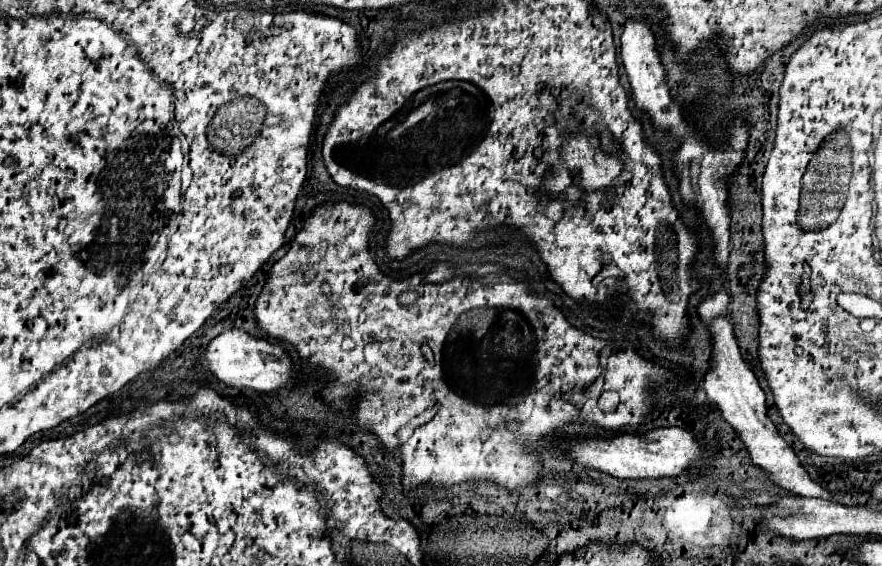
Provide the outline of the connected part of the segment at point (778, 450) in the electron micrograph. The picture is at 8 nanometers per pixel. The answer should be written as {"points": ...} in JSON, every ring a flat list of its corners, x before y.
{"points":[[720,291,712,297,706,297,698,305,698,313,702,321,708,325,712,333,712,367,704,379,704,391,712,403,718,405,722,417,734,427,738,437,742,439,746,451,750,453,750,459,756,467,768,473,768,479,778,485,780,489,786,489,800,497,820,497,832,501,830,491,826,491,822,485,810,479,806,469,800,465,796,453,792,447,778,435,774,423,766,415,766,397,764,391,758,385,756,375,752,373,750,365,740,357,740,349,734,341,732,323,728,321,728,309,730,309,730,297,726,291]]}

